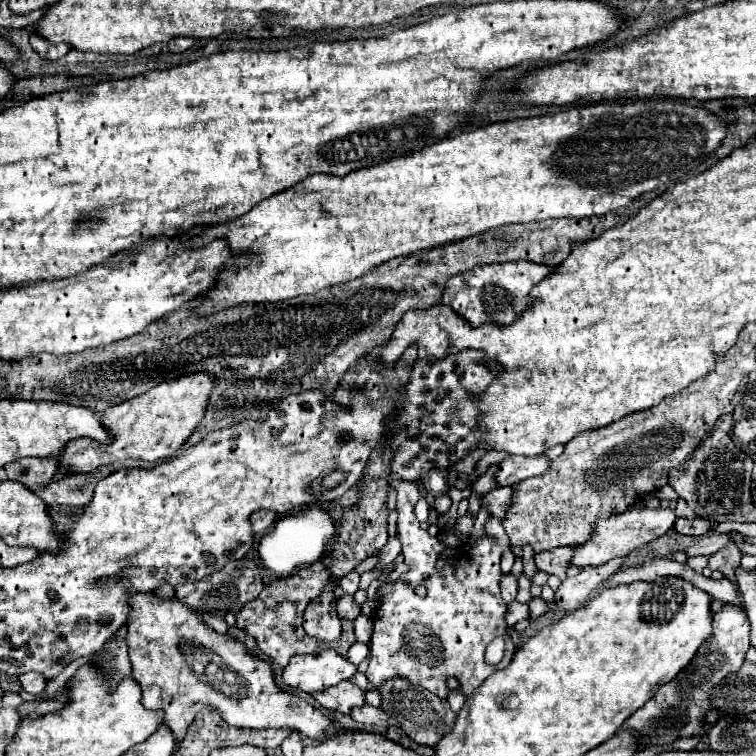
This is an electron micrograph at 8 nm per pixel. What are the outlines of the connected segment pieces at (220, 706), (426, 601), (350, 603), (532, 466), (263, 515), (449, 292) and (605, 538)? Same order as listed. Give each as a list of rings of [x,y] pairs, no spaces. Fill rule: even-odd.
[[[132,594],[130,600],[132,612],[128,618],[126,642],[130,648],[132,678],[140,684],[142,706],[148,710],[162,710],[162,722],[172,730],[178,744],[184,740],[188,726],[200,708],[216,710],[230,726],[236,728],[296,728],[300,734],[312,740],[324,738],[328,728],[334,726],[330,718],[326,718],[318,708],[310,706],[300,696],[282,692],[274,682],[270,662],[250,656],[246,648],[232,636],[222,636],[208,628],[194,610],[176,598],[160,600],[154,594]]]
[[[394,478],[390,480],[390,486],[398,492],[398,536],[408,572],[404,572],[394,584],[384,584],[378,592],[382,606],[372,616],[374,634],[370,640],[372,654],[366,676],[374,686],[380,686],[388,678],[402,676],[440,698],[448,698],[450,688],[446,682],[448,678],[456,678],[460,682],[458,690],[464,696],[470,696],[472,690],[476,690],[492,672],[506,668],[516,650],[508,636],[504,620],[506,604],[500,596],[500,556],[510,548],[508,536],[502,522],[490,516],[484,538],[474,546],[464,546],[464,554],[458,554],[452,562],[436,568],[436,560],[446,546],[420,528],[414,516],[414,506],[420,500],[416,484]],[[418,586],[428,590],[424,598],[416,594]],[[498,636],[506,642],[506,654],[500,664],[488,666],[484,650]]]
[[[342,594],[338,600],[338,614],[342,620],[356,620],[360,616],[360,606],[350,594]]]
[[[506,456],[500,464],[498,464],[498,472],[494,474],[496,478],[496,488],[502,486],[514,486],[516,482],[522,482],[526,478],[532,476],[540,476],[548,470],[550,460],[546,456],[532,456],[532,458],[524,458],[524,456]]]
[[[268,510],[254,512],[254,514],[252,514],[252,518],[250,518],[254,534],[258,534],[258,536],[260,536],[260,534],[264,534],[266,530],[270,530],[270,528],[272,528],[272,524],[276,522],[276,518],[278,518],[278,514],[272,514],[272,512],[268,512]]]
[[[524,260],[476,266],[468,272],[464,272],[464,274],[452,276],[446,282],[446,288],[444,288],[444,294],[442,294],[440,302],[452,306],[472,326],[482,326],[486,322],[512,324],[518,318],[518,314],[522,314],[528,306],[532,306],[530,290],[548,272],[552,272],[548,266],[540,266],[540,264],[524,262]]]
[[[644,506],[644,508],[626,510],[624,514],[616,514],[616,518],[606,518],[606,520],[594,522],[592,538],[574,548],[574,556],[570,560],[570,566],[580,566],[580,568],[600,566],[600,564],[606,564],[612,558],[626,556],[626,554],[642,548],[650,540],[666,534],[674,526],[674,520],[676,520],[676,516],[674,516],[674,510],[670,510],[670,508],[650,510],[650,508]]]

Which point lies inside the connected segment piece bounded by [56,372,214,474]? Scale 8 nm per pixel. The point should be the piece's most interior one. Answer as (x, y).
(154, 425)

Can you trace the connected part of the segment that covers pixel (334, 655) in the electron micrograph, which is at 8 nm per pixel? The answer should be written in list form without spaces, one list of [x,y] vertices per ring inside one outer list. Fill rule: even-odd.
[[[318,650],[312,654],[294,654],[282,668],[282,680],[290,688],[302,692],[320,692],[342,680],[350,680],[356,666],[342,658],[336,650]]]

